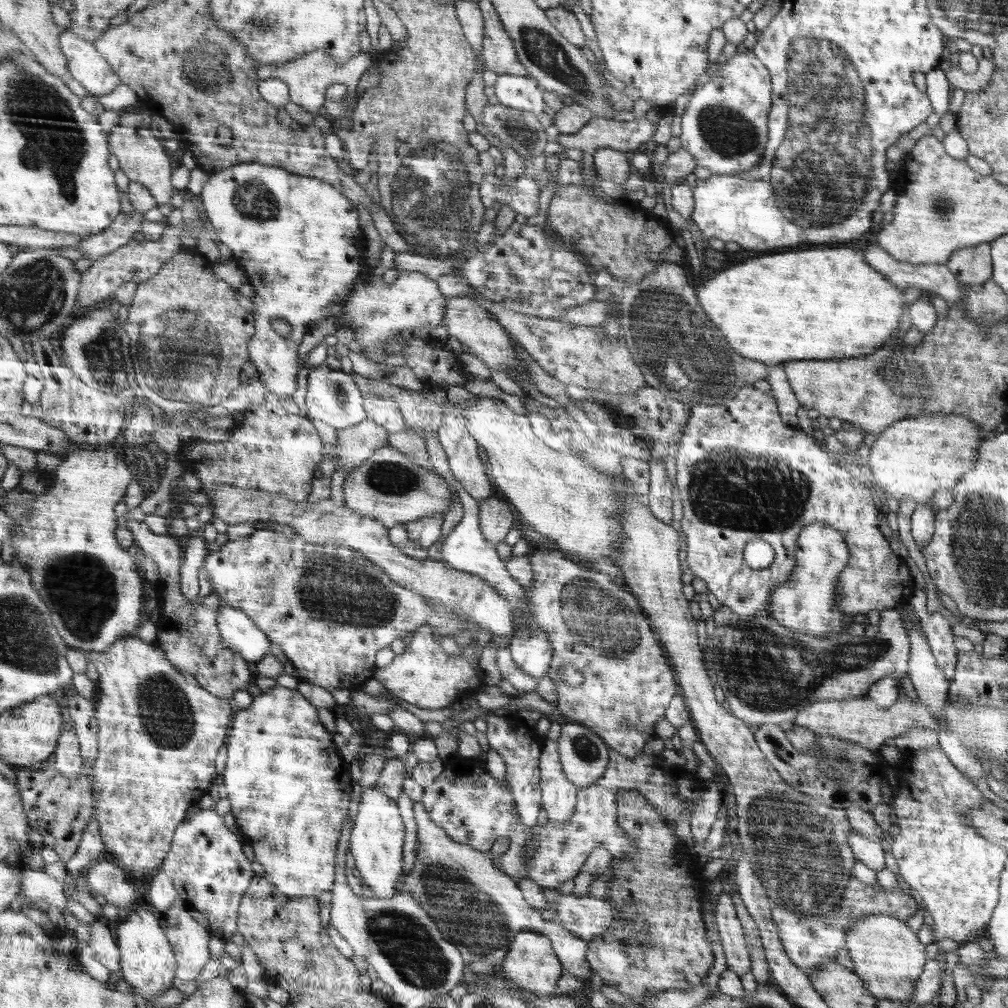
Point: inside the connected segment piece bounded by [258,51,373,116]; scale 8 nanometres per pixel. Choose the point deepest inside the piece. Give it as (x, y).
(308, 77)

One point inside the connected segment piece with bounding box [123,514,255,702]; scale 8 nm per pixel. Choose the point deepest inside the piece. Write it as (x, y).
(189, 632)

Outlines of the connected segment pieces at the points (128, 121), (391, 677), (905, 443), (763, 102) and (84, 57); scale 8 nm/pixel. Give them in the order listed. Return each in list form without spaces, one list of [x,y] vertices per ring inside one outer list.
[[[124,111],[119,124],[109,129],[109,138],[111,149],[129,180],[145,184],[154,193],[159,204],[172,203],[176,192],[172,176],[174,174],[173,158],[166,154],[166,145],[162,144],[162,137],[155,126],[146,126],[143,115],[140,113]]]
[[[424,625],[414,631],[414,637],[406,646],[402,654],[396,655],[393,661],[386,667],[376,669],[376,678],[396,696],[407,700],[410,704],[430,710],[451,707],[455,698],[458,698],[466,690],[478,691],[485,686],[484,677],[478,668],[479,654],[477,653],[477,642],[474,641],[463,647],[462,652],[456,655],[449,655],[444,652],[442,645],[436,641],[434,629],[430,625]]]
[[[950,415],[950,416],[917,416],[917,417],[908,417],[907,419],[901,420],[898,423],[891,424],[891,427],[888,427],[885,432],[878,434],[878,440],[872,444],[870,447],[870,455],[868,456],[867,462],[871,468],[872,480],[870,485],[876,488],[881,488],[886,495],[896,498],[896,500],[902,500],[906,498],[914,499],[917,503],[929,504],[930,500],[935,495],[935,492],[939,488],[951,488],[954,487],[956,483],[959,482],[959,479],[963,478],[963,475],[966,475],[975,467],[975,460],[979,458],[979,448],[983,445],[982,433],[980,432],[976,423],[969,419],[968,417]]]
[[[752,51],[737,52],[732,59],[727,60],[724,65],[718,69],[717,76],[707,78],[705,82],[698,85],[697,89],[692,94],[690,102],[684,114],[681,115],[681,134],[679,135],[681,140],[681,147],[686,149],[690,155],[695,158],[698,166],[708,168],[712,173],[720,173],[721,175],[734,175],[739,174],[740,171],[754,170],[755,164],[762,158],[762,153],[765,151],[767,143],[767,120],[768,113],[771,107],[771,73],[765,64],[753,53]]]
[[[66,28],[61,34],[61,44],[70,60],[70,75],[92,96],[109,96],[123,83],[123,77],[115,71],[95,42]]]

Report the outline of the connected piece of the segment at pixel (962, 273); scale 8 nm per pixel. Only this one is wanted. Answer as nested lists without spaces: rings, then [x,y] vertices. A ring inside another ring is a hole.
[[[990,243],[961,248],[951,255],[945,265],[961,283],[967,286],[982,284],[993,273]]]

